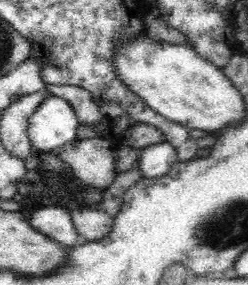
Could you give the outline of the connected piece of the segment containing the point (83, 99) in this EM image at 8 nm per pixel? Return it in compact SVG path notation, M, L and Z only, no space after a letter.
M47 85L44 88L51 95L64 99L72 105L72 110L76 112L78 122L81 125L94 125L103 119L98 101L94 100L93 94L88 90L72 85Z

